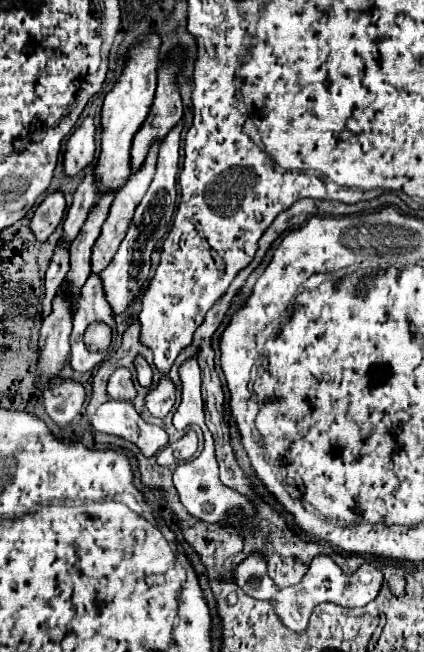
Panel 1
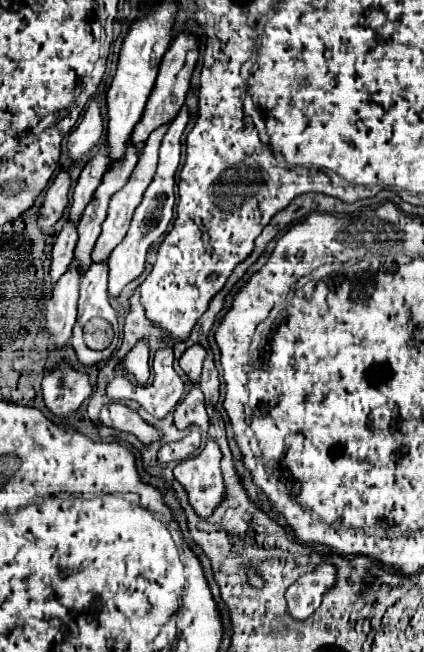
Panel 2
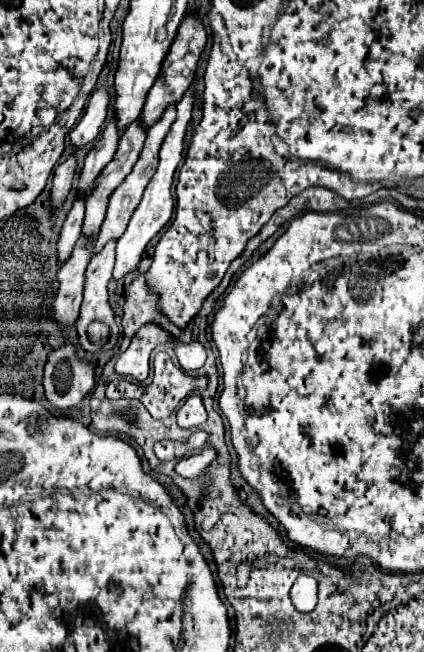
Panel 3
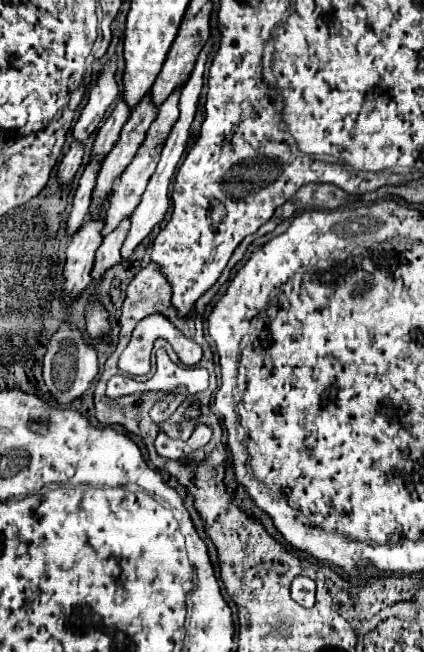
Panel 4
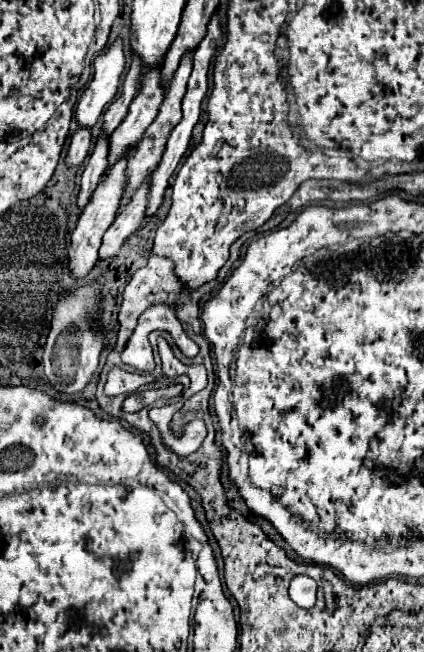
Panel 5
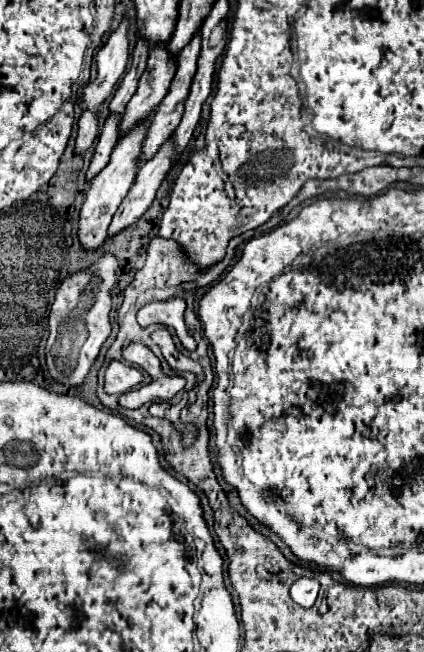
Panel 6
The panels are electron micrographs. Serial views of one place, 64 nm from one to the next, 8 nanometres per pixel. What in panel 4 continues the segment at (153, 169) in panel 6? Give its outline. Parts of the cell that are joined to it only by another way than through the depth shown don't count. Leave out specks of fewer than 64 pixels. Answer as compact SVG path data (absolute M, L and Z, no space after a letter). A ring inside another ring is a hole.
M124 220L124 224L120 224L120 228L116 228L116 232L112 232L112 236L106 236L102 240L102 246L98 248L98 252L94 256L94 266L90 272L94 282L100 282L102 276L106 274L106 270L110 270L114 264L118 264L120 244L124 242L124 232L128 232L128 220Z

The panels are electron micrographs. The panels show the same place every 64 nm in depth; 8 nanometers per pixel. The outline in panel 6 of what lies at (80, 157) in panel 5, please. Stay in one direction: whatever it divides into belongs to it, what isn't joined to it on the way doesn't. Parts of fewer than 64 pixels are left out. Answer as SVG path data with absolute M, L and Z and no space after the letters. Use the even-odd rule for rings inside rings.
M84 112L78 120L78 134L76 134L76 146L74 146L74 154L84 154L96 140L98 134L98 114L96 116L88 116L88 112Z

